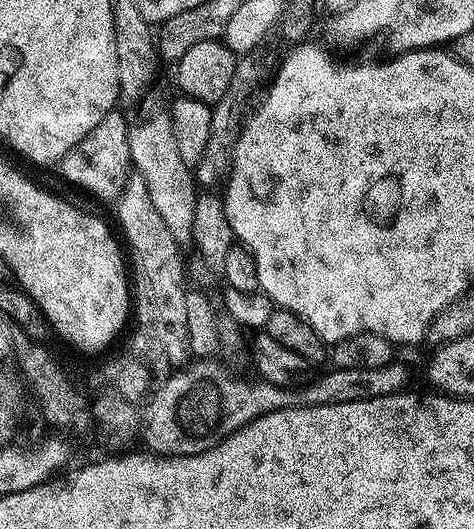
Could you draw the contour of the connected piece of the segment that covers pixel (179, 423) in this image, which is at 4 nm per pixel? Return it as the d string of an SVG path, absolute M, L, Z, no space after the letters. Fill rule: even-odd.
M190 361L181 369L175 370L175 375L166 379L166 384L159 386L153 392L152 402L149 404L148 418L144 423L146 443L153 454L158 457L179 457L182 455L199 455L222 443L232 433L236 433L244 425L280 409L289 407L315 407L316 405L344 405L348 401L364 401L372 397L388 397L397 395L406 383L406 367L401 361L389 363L384 369L340 369L334 367L327 375L314 379L303 385L299 391L290 387L277 387L271 383L255 381L253 378L241 379L233 375L224 364L219 361Z

